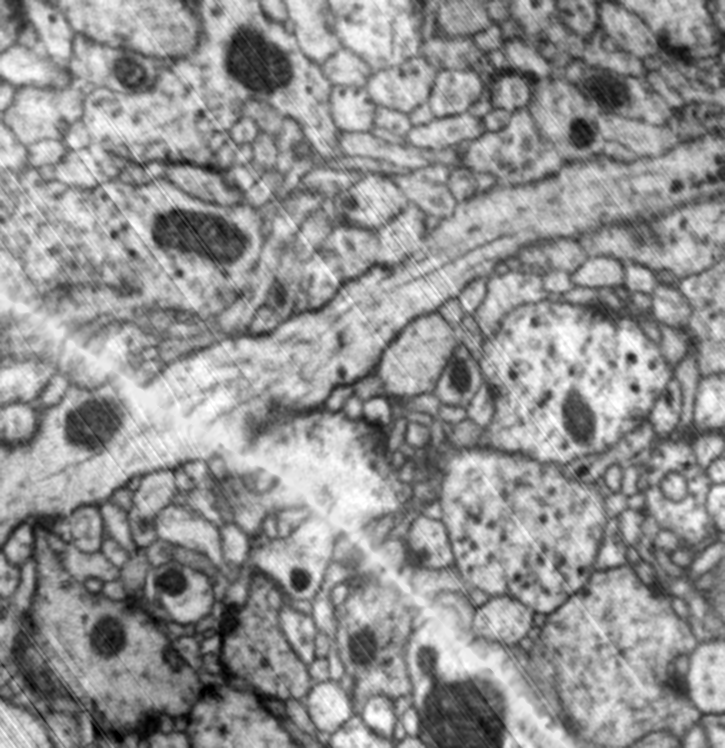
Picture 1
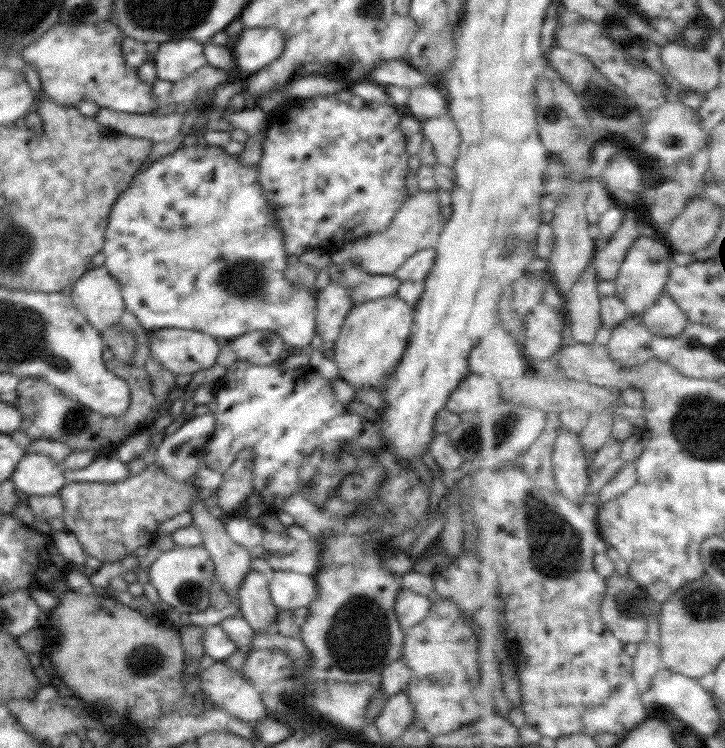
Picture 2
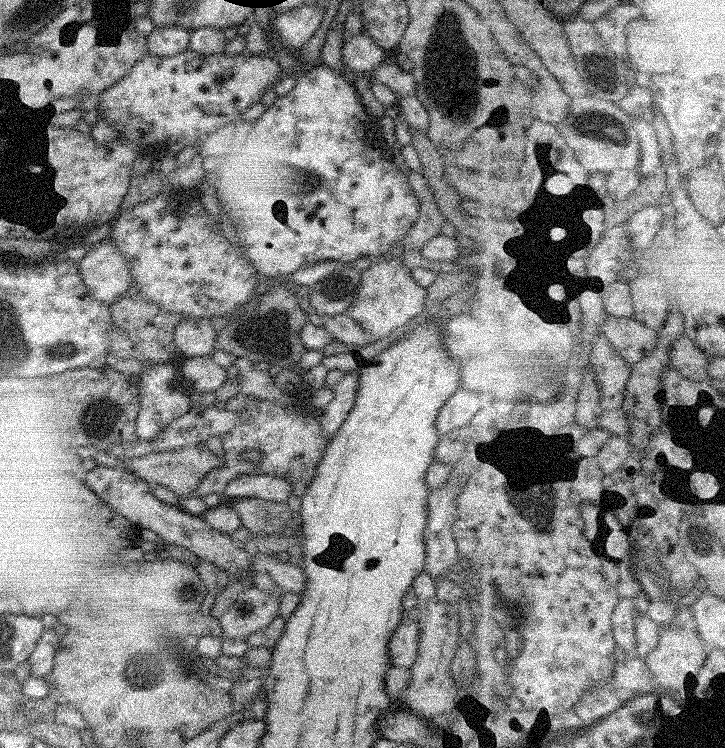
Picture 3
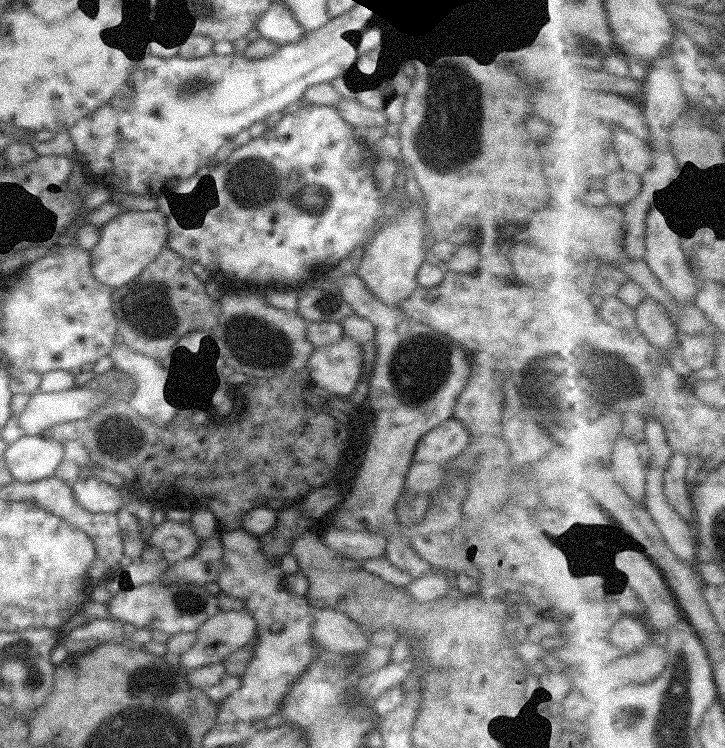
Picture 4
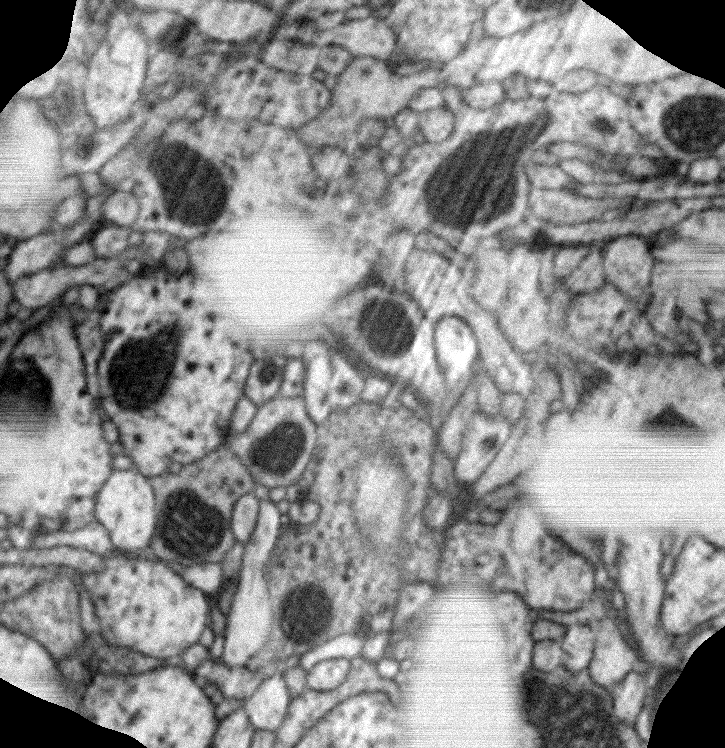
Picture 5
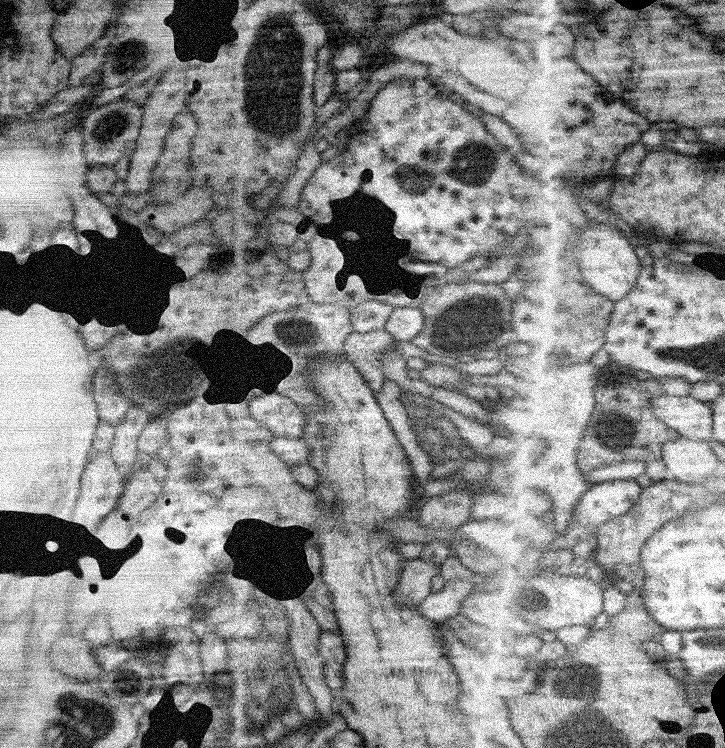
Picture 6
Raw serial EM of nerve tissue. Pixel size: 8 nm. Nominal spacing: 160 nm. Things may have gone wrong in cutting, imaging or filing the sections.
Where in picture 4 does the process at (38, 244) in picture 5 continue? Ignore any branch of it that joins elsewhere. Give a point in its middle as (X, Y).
(277, 24)

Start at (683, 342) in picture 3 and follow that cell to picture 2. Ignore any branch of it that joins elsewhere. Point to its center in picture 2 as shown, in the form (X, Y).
(666, 318)

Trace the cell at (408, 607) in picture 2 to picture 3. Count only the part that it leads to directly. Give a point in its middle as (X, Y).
(403, 646)

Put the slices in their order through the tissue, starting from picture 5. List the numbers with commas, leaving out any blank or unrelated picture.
5, 4, 6, 3, 1, 2

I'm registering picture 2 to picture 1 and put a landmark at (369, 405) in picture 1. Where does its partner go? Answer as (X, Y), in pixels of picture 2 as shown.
(338, 379)

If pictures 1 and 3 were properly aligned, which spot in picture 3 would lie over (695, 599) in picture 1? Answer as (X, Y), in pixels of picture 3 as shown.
(86, 96)

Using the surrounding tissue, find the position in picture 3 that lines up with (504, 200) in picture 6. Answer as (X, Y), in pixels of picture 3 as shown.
(222, 209)

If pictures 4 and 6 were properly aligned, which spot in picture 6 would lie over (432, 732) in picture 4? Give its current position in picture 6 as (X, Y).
(294, 714)

